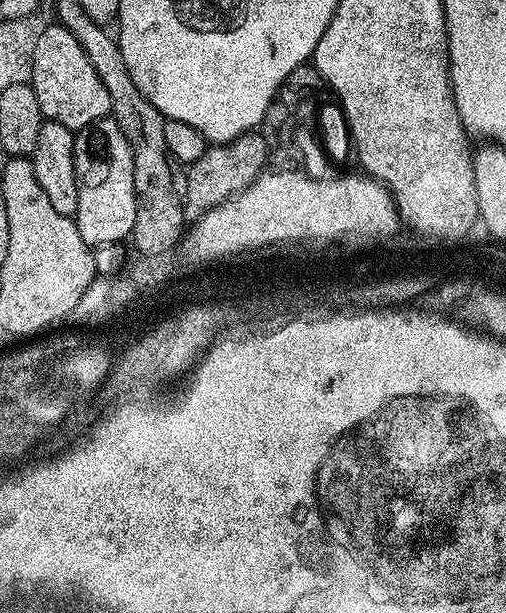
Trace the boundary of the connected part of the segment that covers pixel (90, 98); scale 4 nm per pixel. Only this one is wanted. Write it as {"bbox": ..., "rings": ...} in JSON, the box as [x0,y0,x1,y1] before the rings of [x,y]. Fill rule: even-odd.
{"bbox":[35,22,113,130],"rings":[[[56,22],[46,23],[44,34],[37,46],[35,98],[38,99],[39,110],[45,120],[54,120],[63,126],[80,130],[94,124],[97,120],[106,119],[113,111],[111,94],[99,82],[99,74],[95,74],[95,66],[91,66],[91,58],[83,54],[83,46],[79,42],[73,43],[72,37],[66,36]]]}

